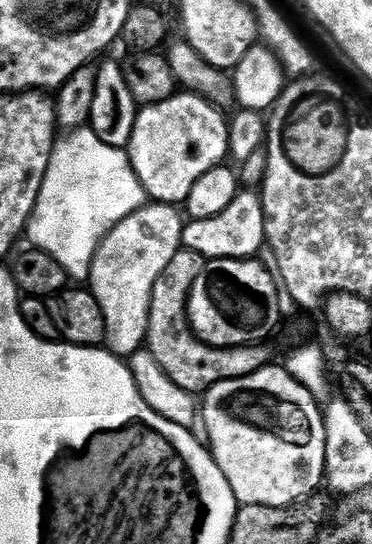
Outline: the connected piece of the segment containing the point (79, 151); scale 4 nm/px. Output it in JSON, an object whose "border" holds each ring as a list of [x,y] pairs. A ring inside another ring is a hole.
{"border":[[[91,126],[73,127],[65,137],[57,138],[40,192],[36,197],[36,204],[32,209],[26,224],[26,236],[33,248],[45,251],[66,269],[69,280],[87,280],[92,273],[92,262],[100,242],[114,230],[126,217],[135,211],[140,211],[149,202],[147,191],[134,173],[132,160],[128,157],[127,150],[106,145],[92,132]]]}

